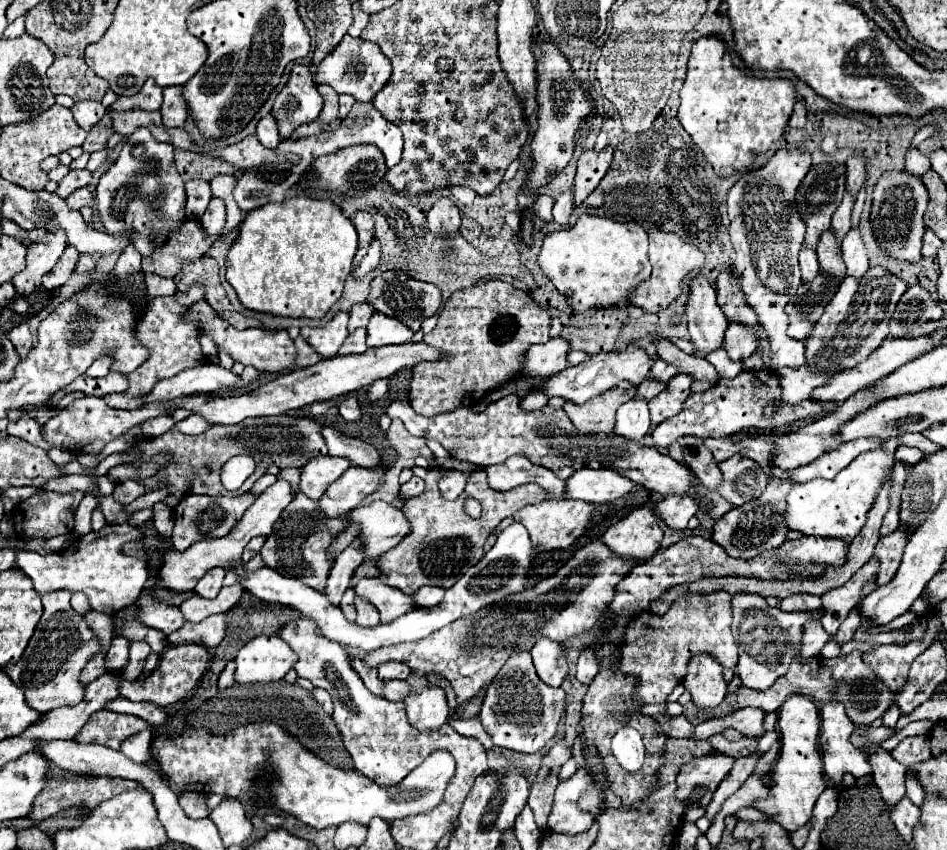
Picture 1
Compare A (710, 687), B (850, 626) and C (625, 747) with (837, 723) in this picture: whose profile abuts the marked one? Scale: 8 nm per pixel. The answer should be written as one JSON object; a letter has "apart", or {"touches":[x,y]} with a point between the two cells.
{"A":"apart","B":"apart","C":"apart"}

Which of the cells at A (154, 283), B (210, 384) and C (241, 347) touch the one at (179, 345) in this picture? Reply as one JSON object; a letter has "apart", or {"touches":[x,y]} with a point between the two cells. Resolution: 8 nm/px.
{"A":{"touches":[161,296]},"B":{"touches":[171,376]},"C":{"touches":[189,320]}}

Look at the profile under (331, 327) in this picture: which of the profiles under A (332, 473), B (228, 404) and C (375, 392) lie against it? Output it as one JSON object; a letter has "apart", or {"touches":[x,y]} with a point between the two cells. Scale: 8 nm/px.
{"A":"apart","B":{"touches":[330,357]},"C":"apart"}

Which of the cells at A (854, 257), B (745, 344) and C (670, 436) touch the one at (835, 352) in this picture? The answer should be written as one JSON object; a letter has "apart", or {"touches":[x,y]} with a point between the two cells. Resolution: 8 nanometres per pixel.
{"A":{"touches":[856,277]},"B":"apart","C":{"touches":[779,398]}}

